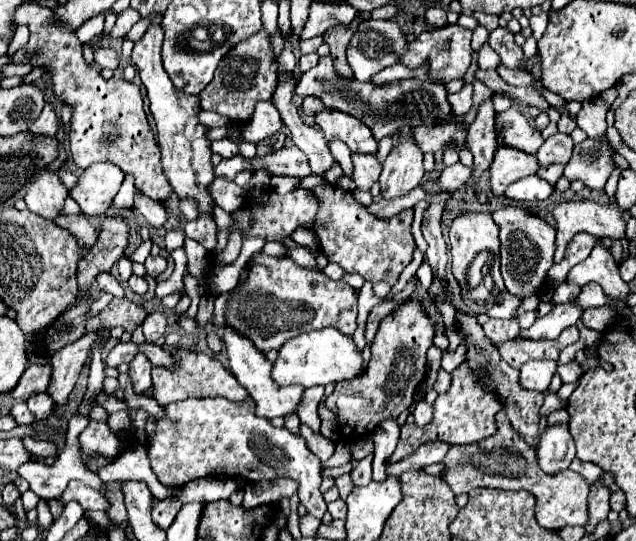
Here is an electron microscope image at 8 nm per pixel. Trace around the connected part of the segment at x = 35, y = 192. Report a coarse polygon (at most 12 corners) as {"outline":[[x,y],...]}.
{"outline":[[44,171],[24,197],[28,209],[56,219],[68,197],[58,175]]}

